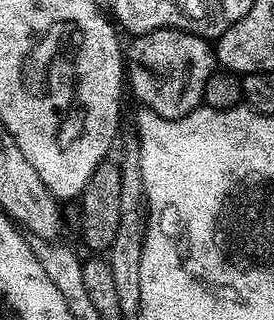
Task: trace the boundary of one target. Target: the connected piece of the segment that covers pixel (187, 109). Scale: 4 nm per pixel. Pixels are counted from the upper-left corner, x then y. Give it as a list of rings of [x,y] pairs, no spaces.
[[[165,27],[162,31],[148,31],[146,35],[136,36],[132,42],[133,44],[131,44],[130,47],[128,44],[127,54],[123,59],[123,71],[127,76],[128,90],[129,87],[133,90],[133,95],[142,103],[140,105],[142,108],[151,110],[164,119],[181,119],[183,116],[191,114],[192,111],[195,111],[198,107],[202,106],[201,94],[207,85],[207,77],[211,77],[211,73],[215,69],[215,51],[206,40],[202,39],[199,35],[193,35],[190,31],[177,31],[173,27]]]

